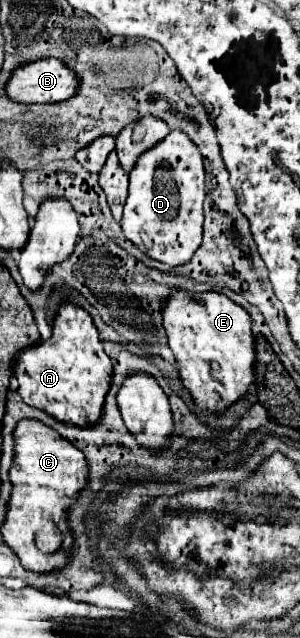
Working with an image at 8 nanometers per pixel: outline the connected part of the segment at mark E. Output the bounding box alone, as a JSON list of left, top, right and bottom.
[163,290,255,414]

